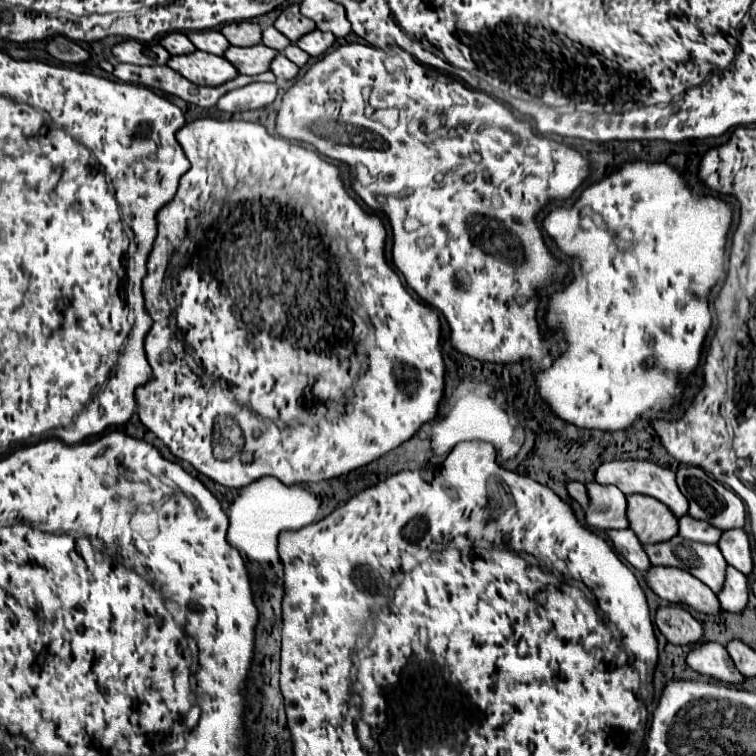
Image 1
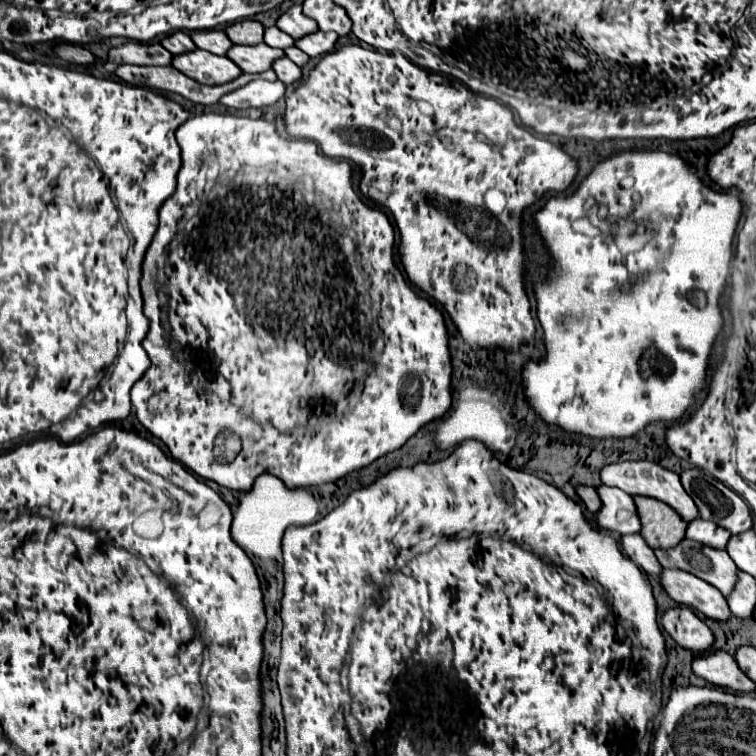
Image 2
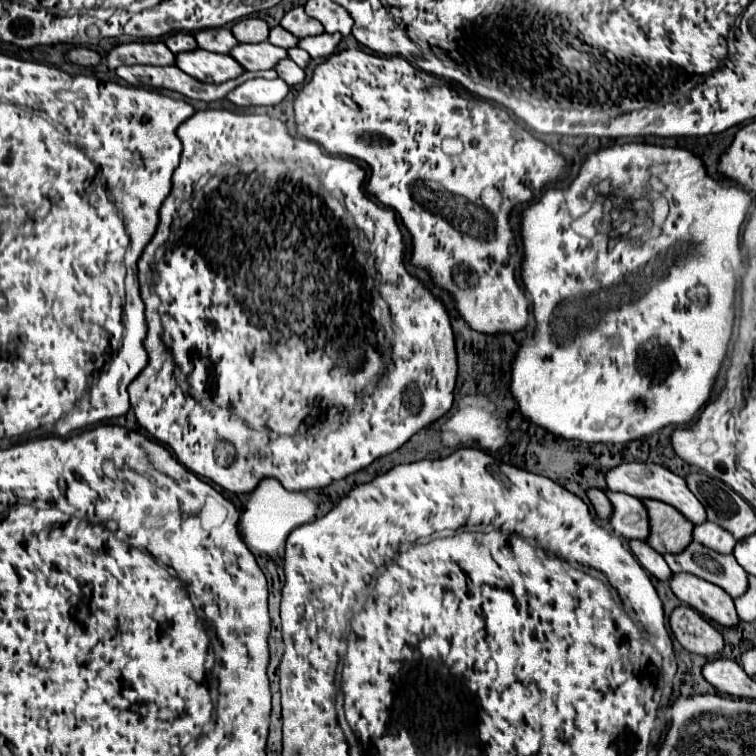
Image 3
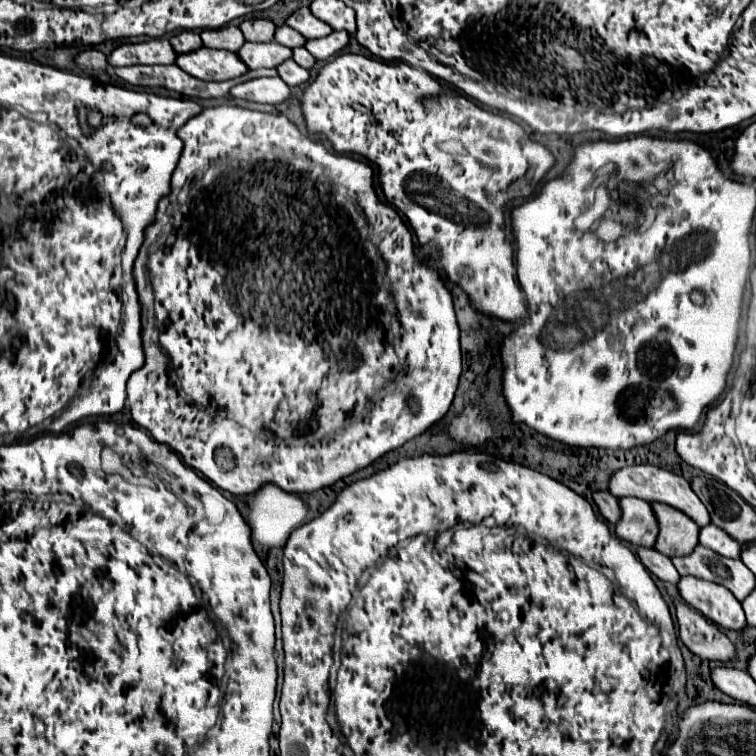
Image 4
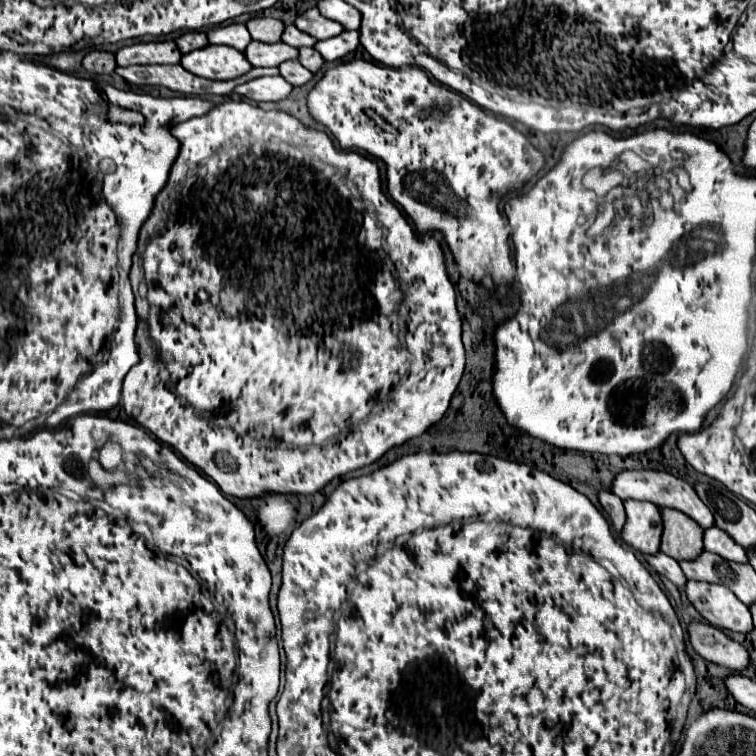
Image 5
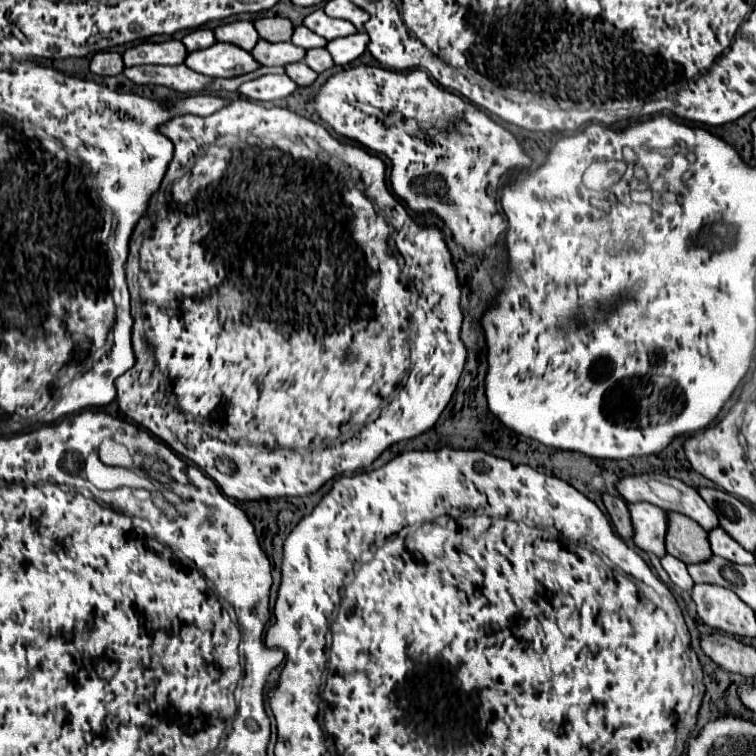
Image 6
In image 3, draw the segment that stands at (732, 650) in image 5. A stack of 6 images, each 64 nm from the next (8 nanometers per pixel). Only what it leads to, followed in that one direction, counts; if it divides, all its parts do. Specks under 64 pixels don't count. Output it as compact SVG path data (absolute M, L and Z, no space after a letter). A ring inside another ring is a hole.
M682 604L674 608L668 616L668 626L676 640L692 654L712 658L718 656L724 648L722 634L690 606Z

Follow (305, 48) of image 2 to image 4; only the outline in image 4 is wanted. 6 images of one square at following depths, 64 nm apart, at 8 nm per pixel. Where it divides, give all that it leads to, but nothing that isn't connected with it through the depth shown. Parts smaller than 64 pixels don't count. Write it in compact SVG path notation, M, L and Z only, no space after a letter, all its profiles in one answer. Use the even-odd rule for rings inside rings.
M332 32L324 38L314 38L314 40L306 40L304 48L316 58L316 60L330 60L332 56L336 56L346 44L348 44L348 34L346 32Z

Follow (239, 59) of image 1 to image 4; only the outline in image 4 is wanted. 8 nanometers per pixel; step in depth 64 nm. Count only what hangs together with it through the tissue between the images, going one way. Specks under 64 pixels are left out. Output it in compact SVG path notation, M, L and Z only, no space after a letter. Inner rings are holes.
M244 42L244 46L236 54L240 56L240 60L250 70L256 70L256 68L276 68L284 60L292 58L292 50L282 46L282 44L276 44L276 42L268 42L268 44Z

